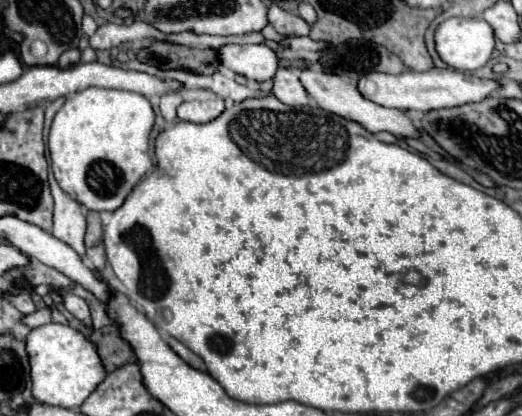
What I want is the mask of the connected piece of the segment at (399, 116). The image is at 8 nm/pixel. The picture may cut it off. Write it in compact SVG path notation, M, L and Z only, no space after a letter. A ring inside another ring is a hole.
M302 69L300 73L300 83L304 85L306 93L328 113L336 113L344 119L352 119L356 123L360 123L364 129L368 129L370 133L376 131L388 131L396 137L418 137L412 121L406 117L404 111L400 109L386 109L380 107L368 99L364 99L360 95L360 91L356 89L354 81L344 81L342 77L334 75L334 73L322 73L322 71L314 71L314 69Z

